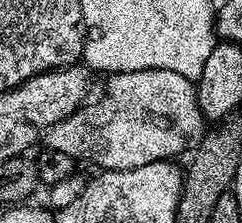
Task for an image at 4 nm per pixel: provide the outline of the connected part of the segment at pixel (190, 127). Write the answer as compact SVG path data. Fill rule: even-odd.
M140 69L132 73L114 73L109 76L110 79L106 83L106 92L103 93L99 99L91 98L89 101L76 108L71 115L64 117L64 121L60 121L56 125L52 125L47 129L44 136L44 143L46 147L58 150L59 153L64 153L68 157L72 157L75 161L82 159L86 163L91 163L94 169L101 169L103 171L127 171L128 169L136 169L140 165L148 165L155 163L161 159L173 160L174 155L182 155L193 152L194 148L198 146L203 135L208 130L207 120L202 117L202 110L198 104L198 88L195 80L188 77L180 77L180 73L172 73L170 69Z

